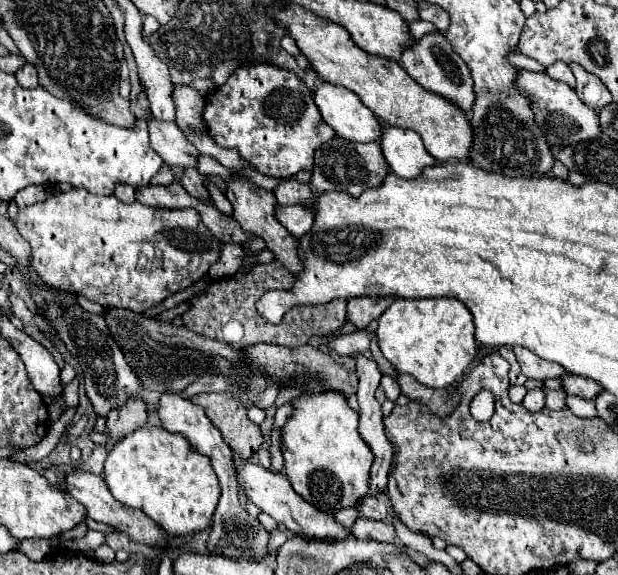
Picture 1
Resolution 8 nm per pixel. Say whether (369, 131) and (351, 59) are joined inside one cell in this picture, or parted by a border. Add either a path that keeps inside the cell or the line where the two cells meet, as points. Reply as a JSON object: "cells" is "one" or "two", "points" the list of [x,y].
{"cells":"two","points":[[324,82],[341,85],[356,93],[379,116],[383,124]]}

